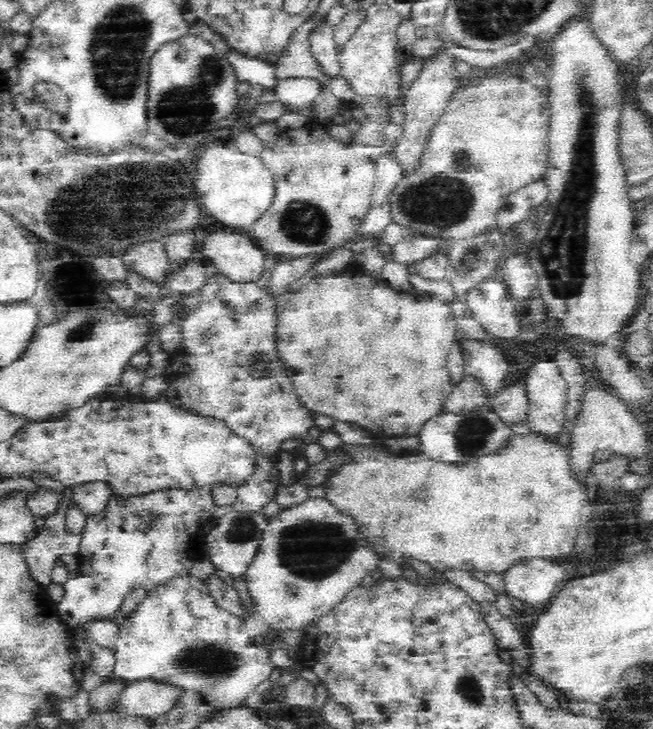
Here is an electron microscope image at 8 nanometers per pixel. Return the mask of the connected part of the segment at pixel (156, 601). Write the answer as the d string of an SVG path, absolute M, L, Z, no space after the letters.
M186 574L186 576L174 576L174 578L168 578L166 582L158 584L153 590L147 592L146 596L142 599L142 602L136 606L134 612L130 612L130 616L124 618L124 622L120 624L119 634L117 636L117 642L114 646L114 658L115 664L113 668L113 674L116 679L121 680L124 683L134 682L134 680L140 680L140 678L153 678L160 682L171 682L181 686L184 691L197 692L201 694L202 698L208 700L208 704L212 706L240 706L244 702L244 698L253 697L253 693L259 684L262 684L270 676L275 665L270 659L270 647L269 641L265 637L262 639L253 639L246 632L244 626L244 618L236 616L223 608L220 608L215 600L207 591L206 583L202 580L194 577L193 575Z

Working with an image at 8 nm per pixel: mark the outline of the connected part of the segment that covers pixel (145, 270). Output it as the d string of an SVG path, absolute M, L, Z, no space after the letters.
M161 239L132 244L124 250L124 254L120 257L127 268L142 274L159 287L161 287L164 276L170 271L168 255L166 255L166 249L164 249Z

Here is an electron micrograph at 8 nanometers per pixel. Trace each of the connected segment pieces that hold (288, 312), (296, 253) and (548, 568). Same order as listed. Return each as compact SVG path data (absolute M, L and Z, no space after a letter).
M332 274L330 276L315 276L308 283L302 284L296 292L290 294L288 302L284 304L282 312L278 314L275 338L280 361L286 366L287 375L293 382L295 392L299 394L300 402L306 408L330 416L335 421L355 423L369 430L374 437L383 439L418 435L424 422L443 411L443 404L454 387L447 370L447 359L452 345L456 341L456 331L457 323L450 304L439 300L435 295L430 295L429 299L421 299L413 291L394 290L382 278L368 275Z
M310 121L296 129L286 129L281 131L276 144L272 146L264 146L264 148L262 148L262 152L260 152L259 157L274 177L274 198L272 198L272 204L268 206L268 210L265 210L264 214L262 214L262 216L252 224L253 228L250 230L250 235L253 240L256 240L256 244L258 244L263 251L267 252L269 256L272 254L278 254L284 258L300 258L302 256L308 256L308 254L320 254L320 252L324 252L324 250L338 248L340 244L348 242L348 240L356 234L356 230L360 228L362 218L366 216L366 212L370 210L370 202L373 195L376 176L376 160L378 160L378 156L380 156L382 152L393 149L392 145L388 144L383 147L366 146L353 141L348 144L342 144L342 142L334 140L334 138L328 134L326 125L318 124L313 121Z
M524 558L503 573L506 593L519 598L525 606L544 604L552 598L566 570L549 558Z

